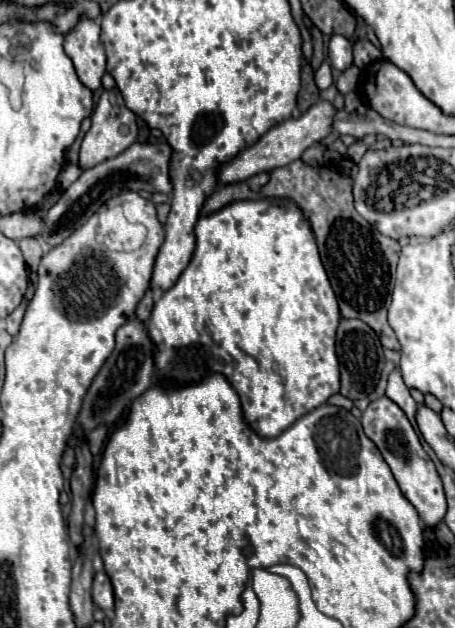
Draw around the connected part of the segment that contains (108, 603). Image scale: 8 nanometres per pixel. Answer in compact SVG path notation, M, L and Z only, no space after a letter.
M99 571L93 579L93 603L101 609L113 609L113 587L105 571Z

